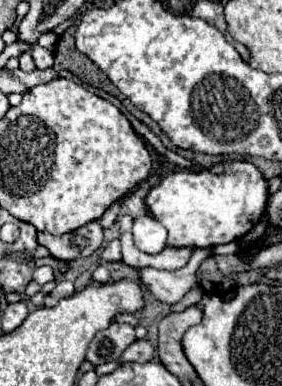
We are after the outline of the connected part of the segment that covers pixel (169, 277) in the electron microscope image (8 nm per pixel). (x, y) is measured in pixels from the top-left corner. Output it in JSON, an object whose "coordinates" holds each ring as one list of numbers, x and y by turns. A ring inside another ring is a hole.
{"coordinates":[[193,249,189,263,177,271,159,271,145,267,141,269,143,285,163,303,173,305,183,299,193,287,197,287,197,267,209,255,209,249]]}

